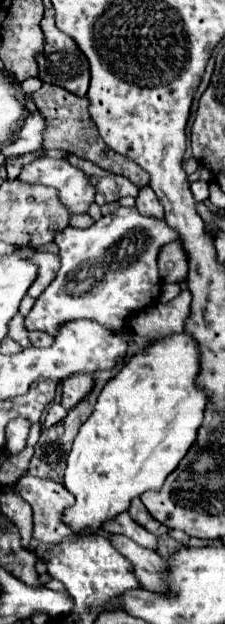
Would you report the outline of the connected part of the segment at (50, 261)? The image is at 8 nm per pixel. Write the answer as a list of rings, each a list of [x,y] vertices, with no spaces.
[[[36,252],[30,260],[38,266],[38,276],[36,276],[34,284],[28,290],[28,296],[38,298],[50,286],[50,282],[54,280],[54,276],[56,276],[56,272],[60,268],[60,256],[46,254],[46,252]]]

